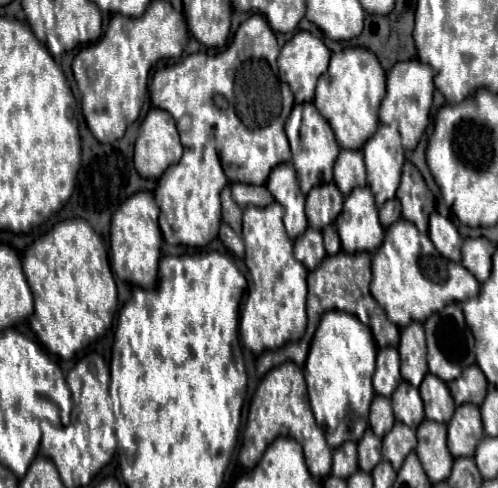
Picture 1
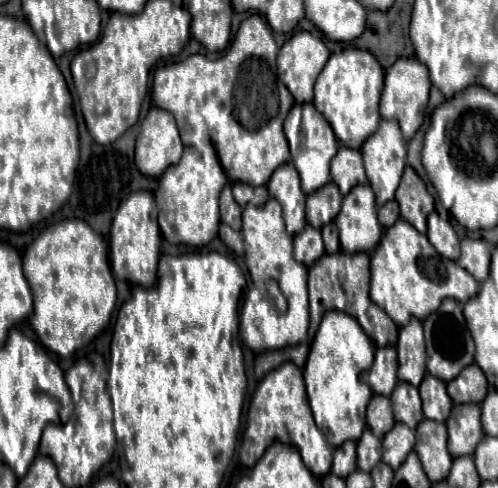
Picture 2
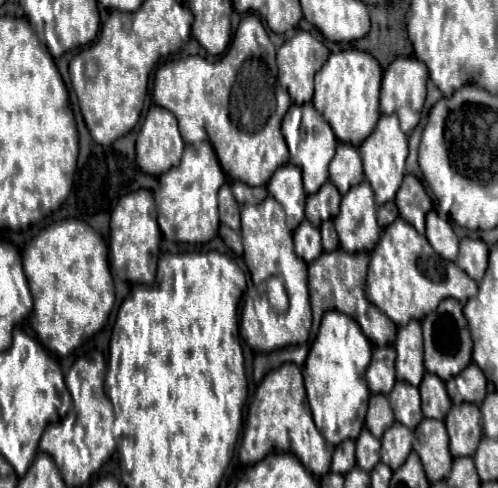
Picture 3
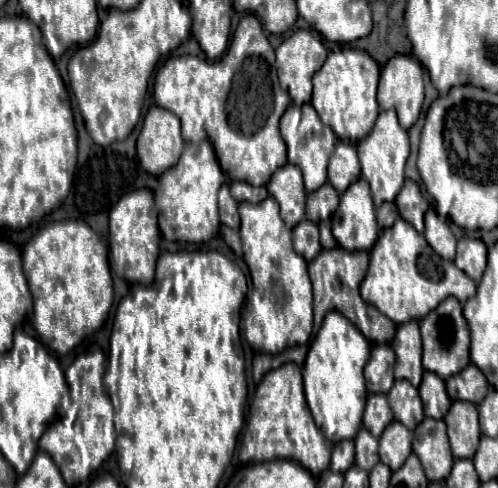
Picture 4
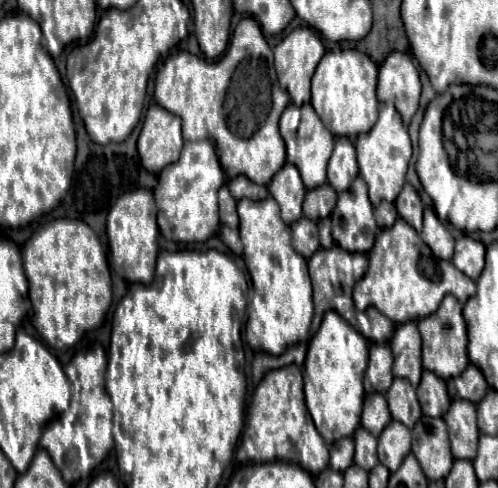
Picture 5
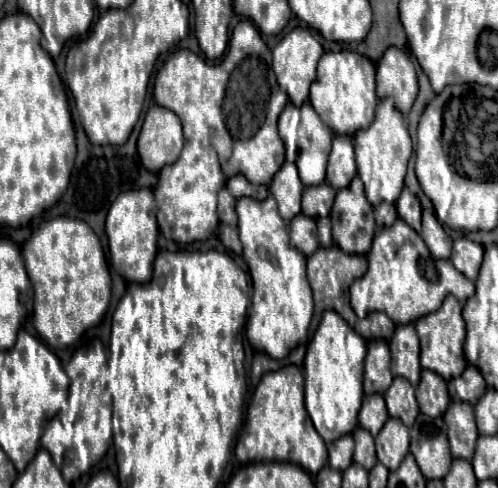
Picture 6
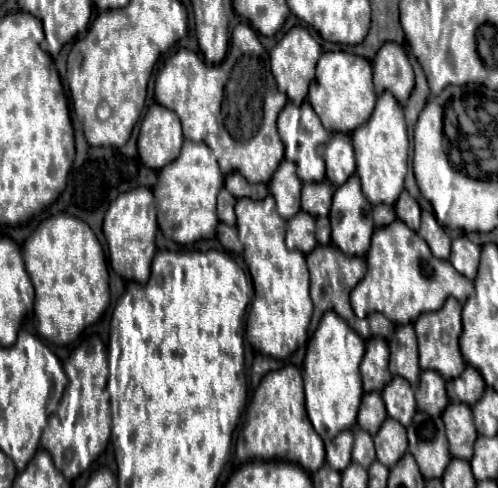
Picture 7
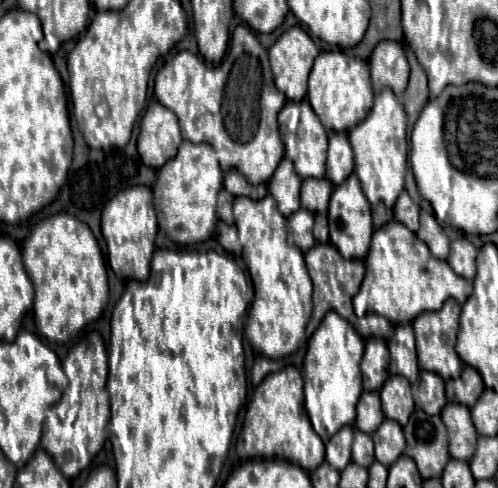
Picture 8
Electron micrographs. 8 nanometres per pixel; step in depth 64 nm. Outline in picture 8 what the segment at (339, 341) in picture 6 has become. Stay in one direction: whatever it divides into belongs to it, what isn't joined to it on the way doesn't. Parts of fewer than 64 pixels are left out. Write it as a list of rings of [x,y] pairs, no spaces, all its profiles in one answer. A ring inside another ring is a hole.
[[[328,312],[308,342],[308,352],[301,369],[306,412],[314,430],[322,438],[334,436],[344,424],[352,424],[356,418],[356,400],[362,394],[362,354],[364,338],[340,314]]]

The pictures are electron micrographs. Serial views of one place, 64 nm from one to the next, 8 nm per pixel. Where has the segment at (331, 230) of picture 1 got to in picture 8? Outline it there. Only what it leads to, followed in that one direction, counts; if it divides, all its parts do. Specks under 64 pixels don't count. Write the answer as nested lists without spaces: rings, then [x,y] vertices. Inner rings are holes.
[[[316,214],[314,236],[316,236],[316,242],[328,242],[328,220],[322,214]]]

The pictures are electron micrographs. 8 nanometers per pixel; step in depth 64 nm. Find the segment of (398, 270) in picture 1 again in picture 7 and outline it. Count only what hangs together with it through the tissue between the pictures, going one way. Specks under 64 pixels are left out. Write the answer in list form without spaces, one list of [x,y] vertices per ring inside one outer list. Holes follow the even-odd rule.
[[[394,220],[374,232],[366,263],[364,280],[350,294],[350,304],[358,318],[380,312],[396,324],[412,324],[420,314],[440,310],[448,296],[454,296],[460,304],[464,304],[474,290],[472,280],[460,276],[448,260],[432,256],[428,244],[402,220]]]

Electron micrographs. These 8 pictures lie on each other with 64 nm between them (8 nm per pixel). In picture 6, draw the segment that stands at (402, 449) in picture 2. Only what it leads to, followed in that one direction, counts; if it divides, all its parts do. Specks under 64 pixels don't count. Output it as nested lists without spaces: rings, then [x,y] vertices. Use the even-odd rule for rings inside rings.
[[[388,418],[384,428],[380,430],[380,434],[376,436],[378,460],[388,470],[396,470],[400,460],[404,460],[404,456],[408,454],[408,444],[410,444],[408,428],[404,424],[400,424],[400,420]]]

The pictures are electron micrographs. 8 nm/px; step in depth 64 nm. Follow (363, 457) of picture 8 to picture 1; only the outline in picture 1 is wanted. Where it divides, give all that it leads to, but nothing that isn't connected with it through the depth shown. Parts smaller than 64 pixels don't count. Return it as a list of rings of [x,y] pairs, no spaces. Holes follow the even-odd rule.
[[[368,428],[362,436],[362,440],[358,442],[360,470],[372,472],[372,468],[380,462],[380,448],[382,448],[382,440],[378,436],[374,436],[374,432]]]

